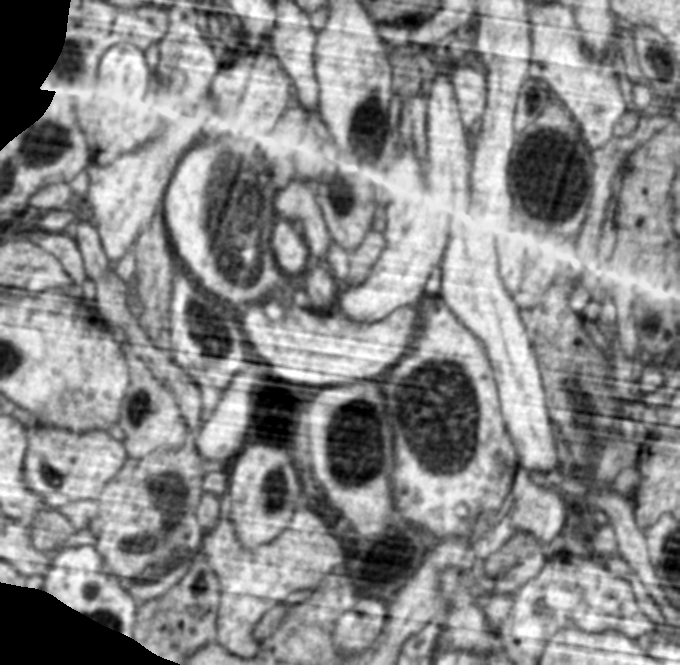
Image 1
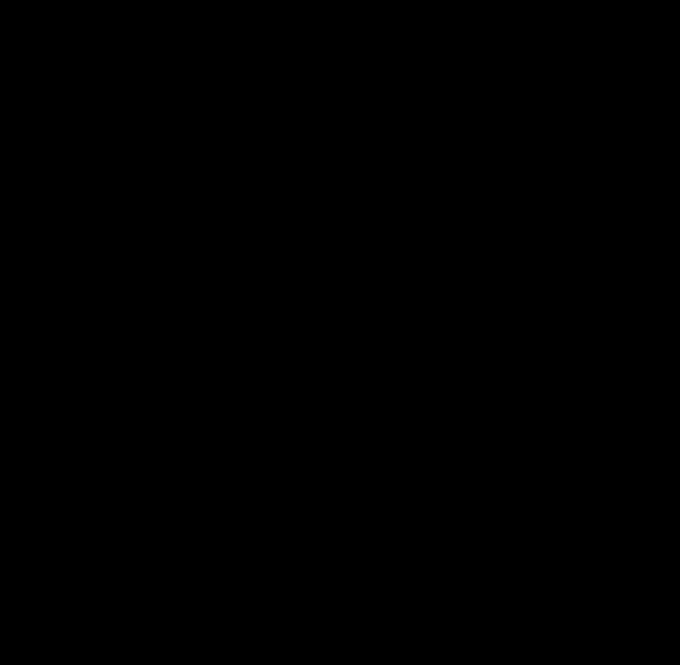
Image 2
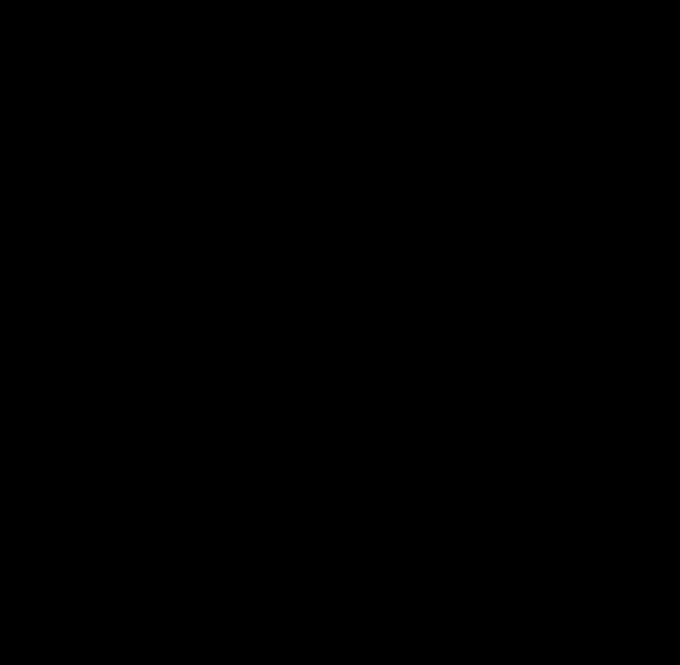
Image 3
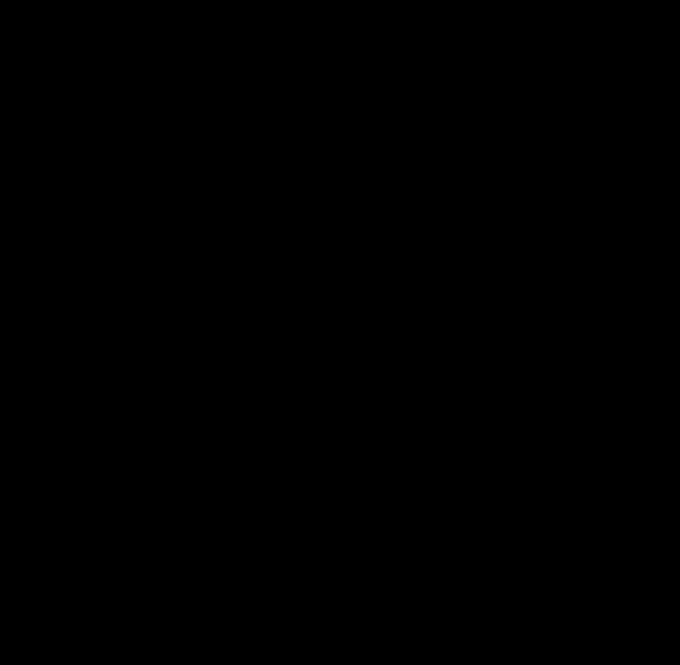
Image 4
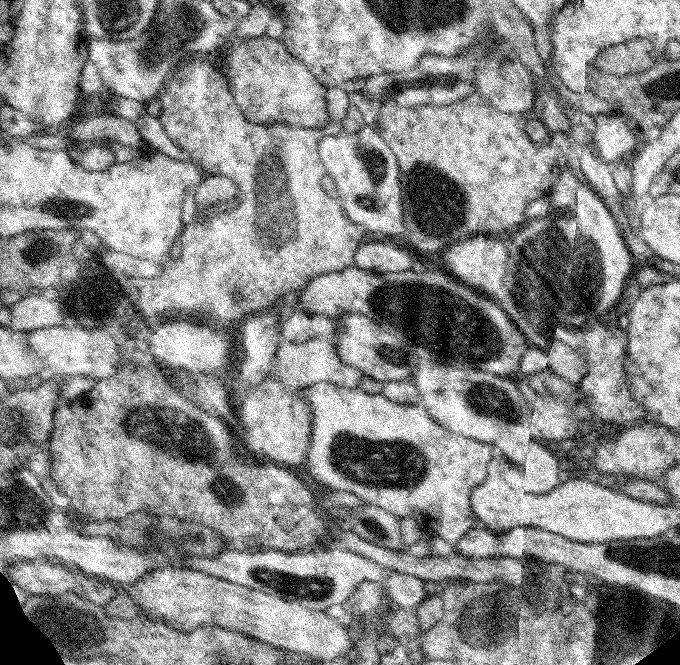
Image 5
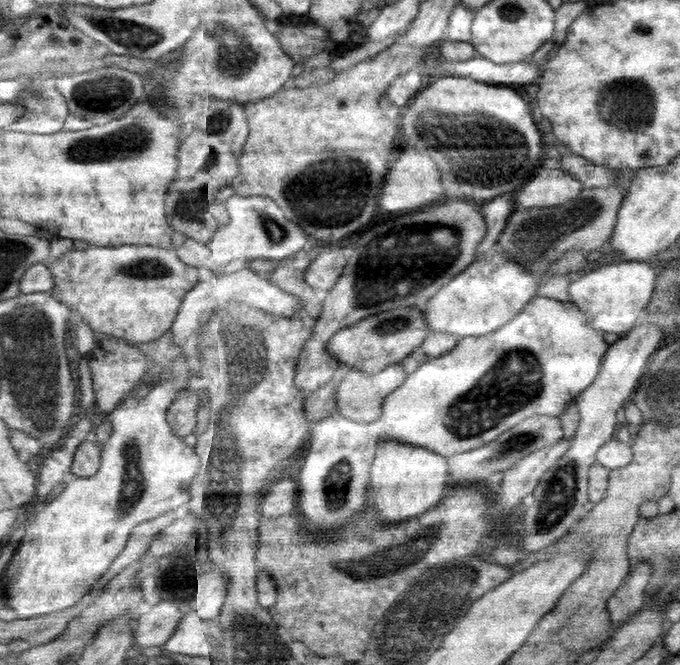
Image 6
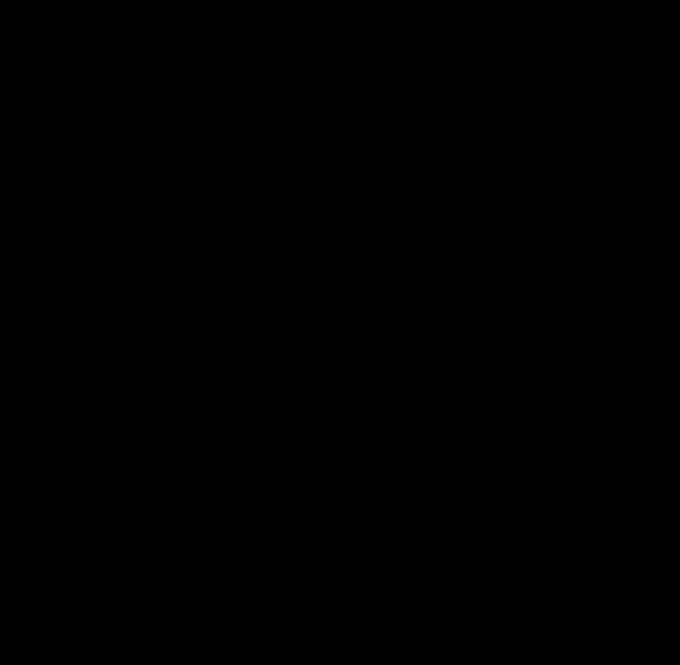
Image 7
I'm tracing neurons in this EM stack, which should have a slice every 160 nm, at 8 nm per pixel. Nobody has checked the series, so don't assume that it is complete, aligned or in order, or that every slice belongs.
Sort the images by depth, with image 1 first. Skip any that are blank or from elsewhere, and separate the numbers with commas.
1, 5, 6

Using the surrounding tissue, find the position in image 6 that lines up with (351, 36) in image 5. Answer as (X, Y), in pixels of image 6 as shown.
(134, 197)

